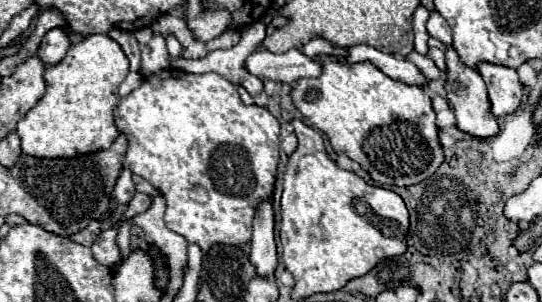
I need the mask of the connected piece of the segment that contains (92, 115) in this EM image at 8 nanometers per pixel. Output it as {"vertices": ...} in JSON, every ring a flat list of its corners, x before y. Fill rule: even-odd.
{"vertices":[[89,35,81,43,71,45,61,63,45,69,45,95,39,103,17,123,17,135,21,139,23,153,37,159,71,159,85,153,95,153,111,147,115,137,119,135,113,113,119,97,119,85,129,73,129,59,123,49,107,35]]}

